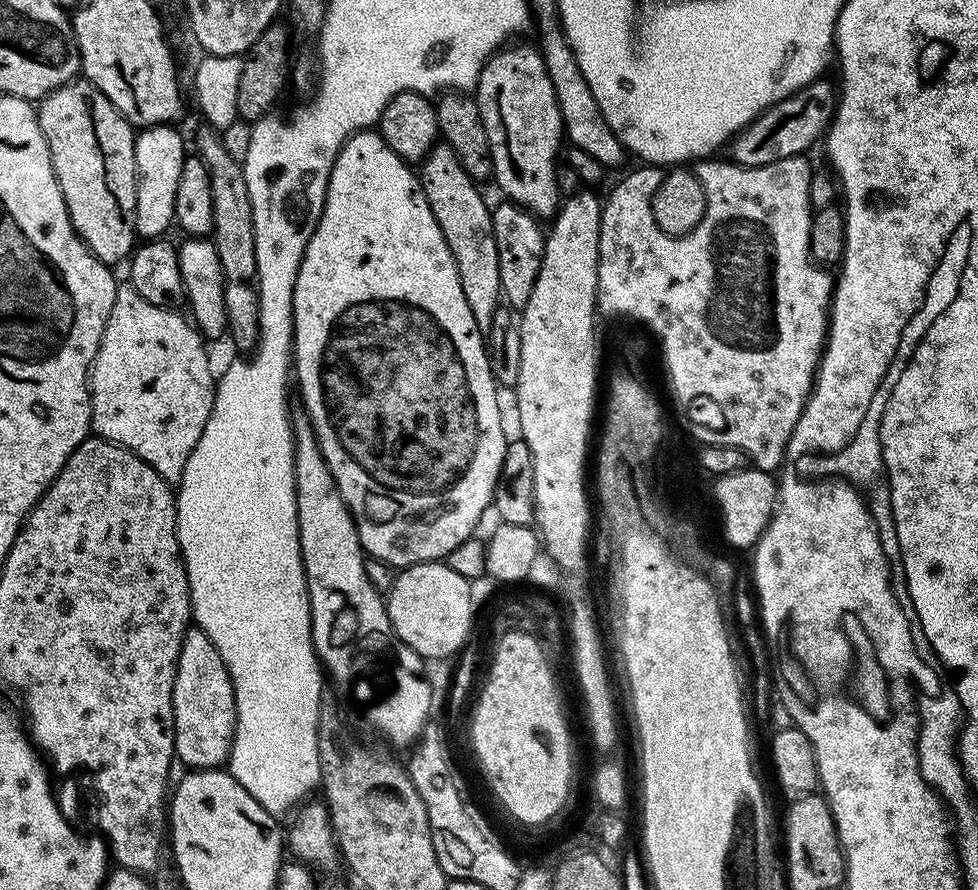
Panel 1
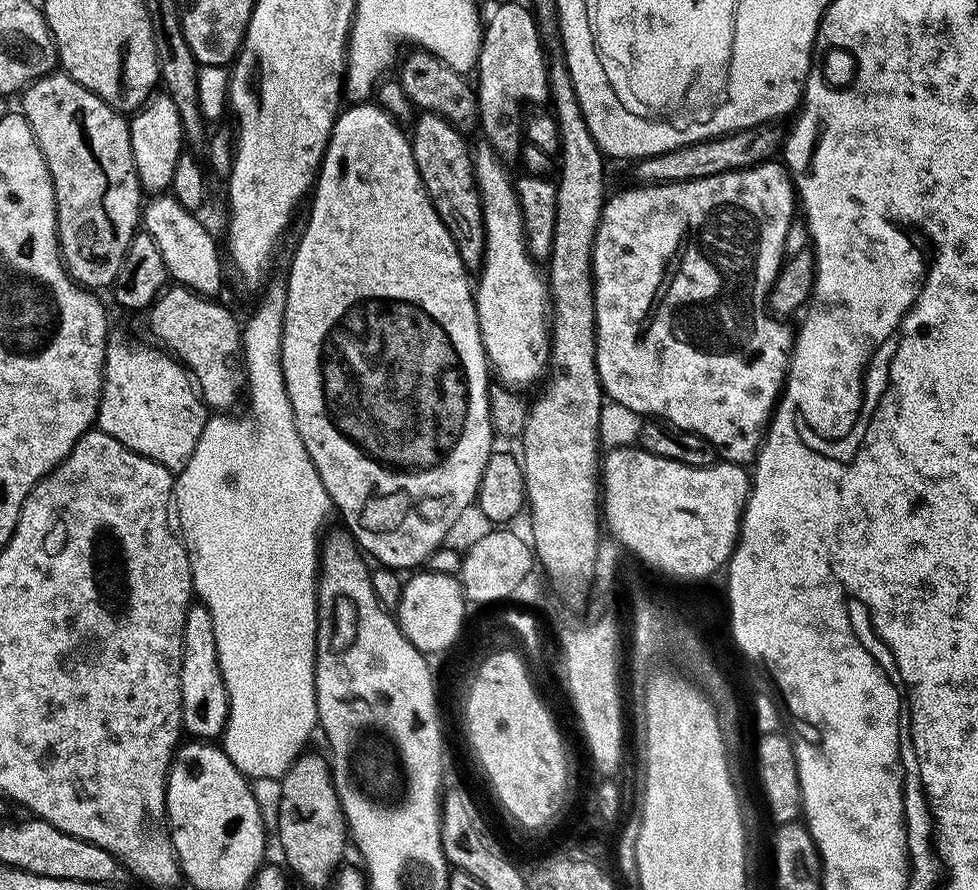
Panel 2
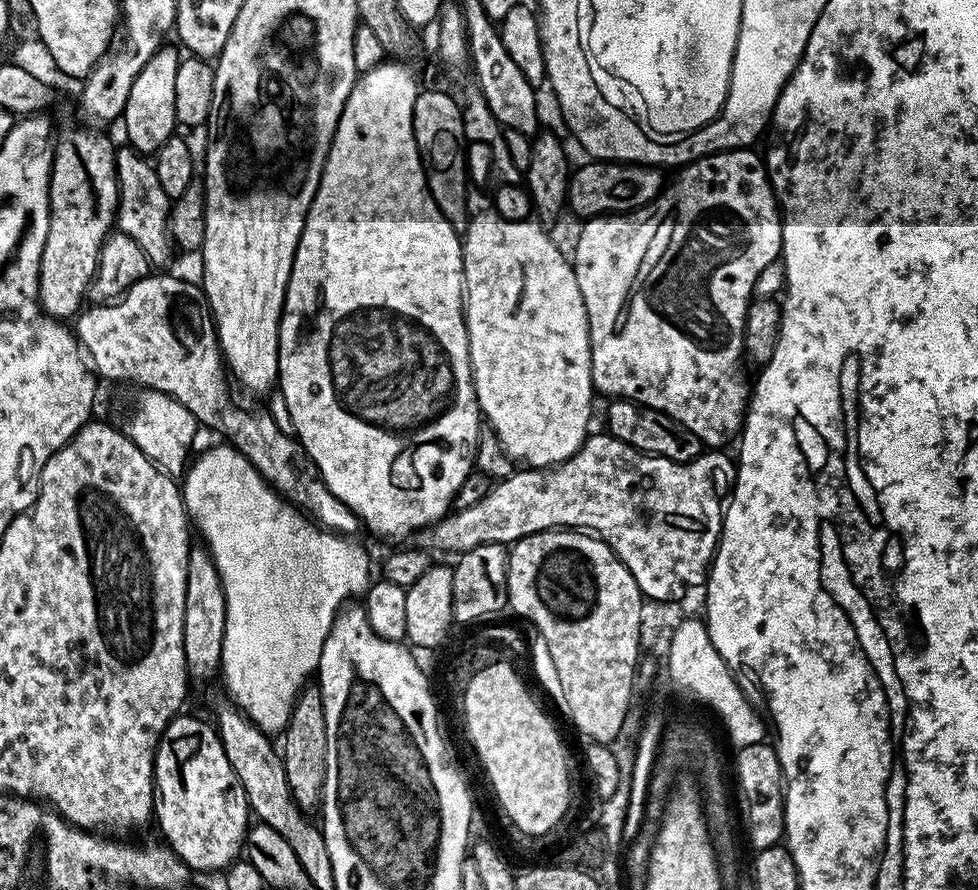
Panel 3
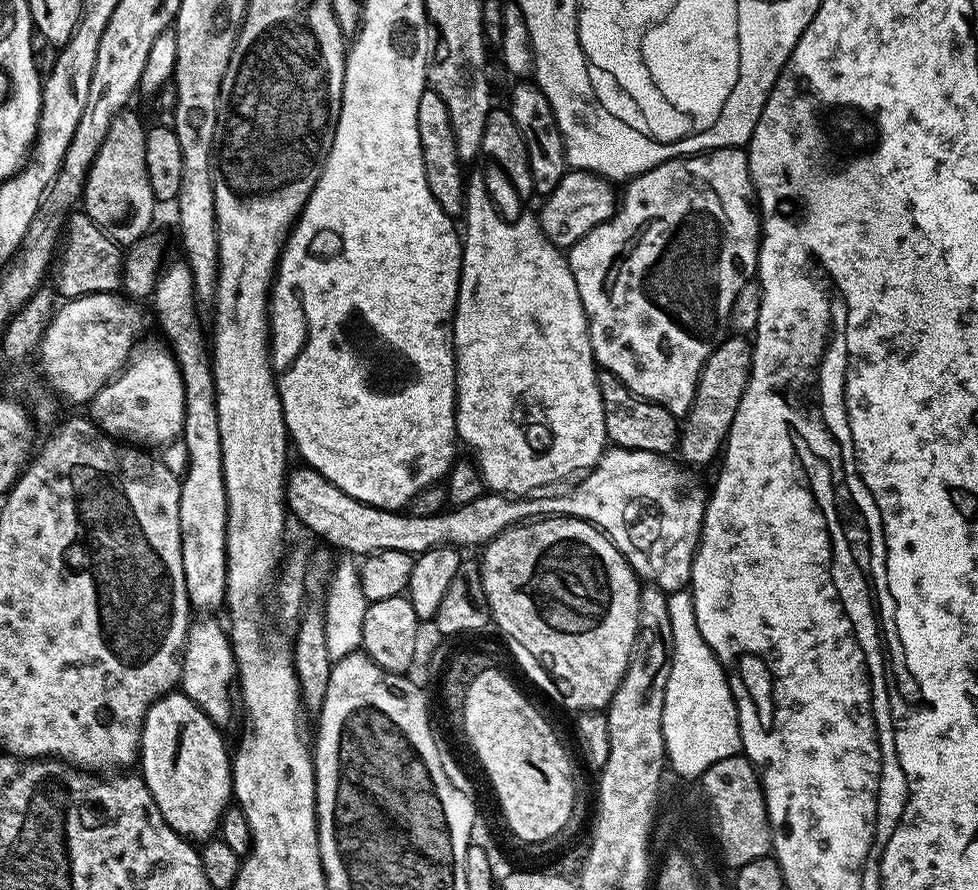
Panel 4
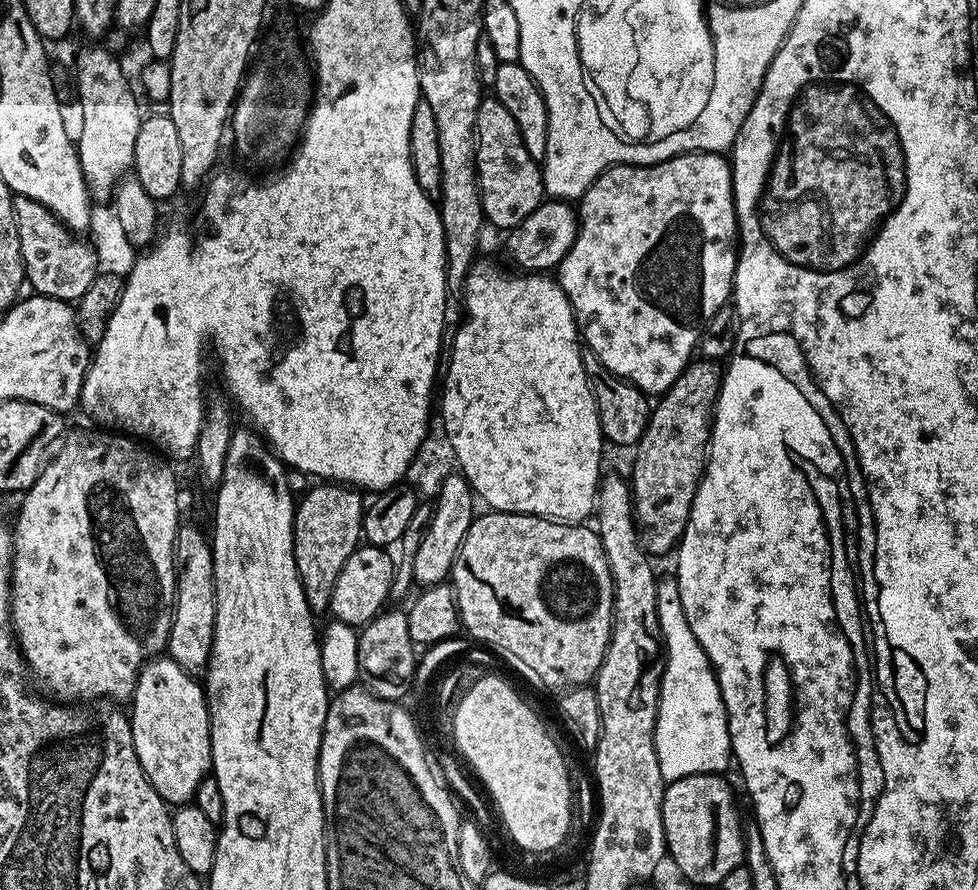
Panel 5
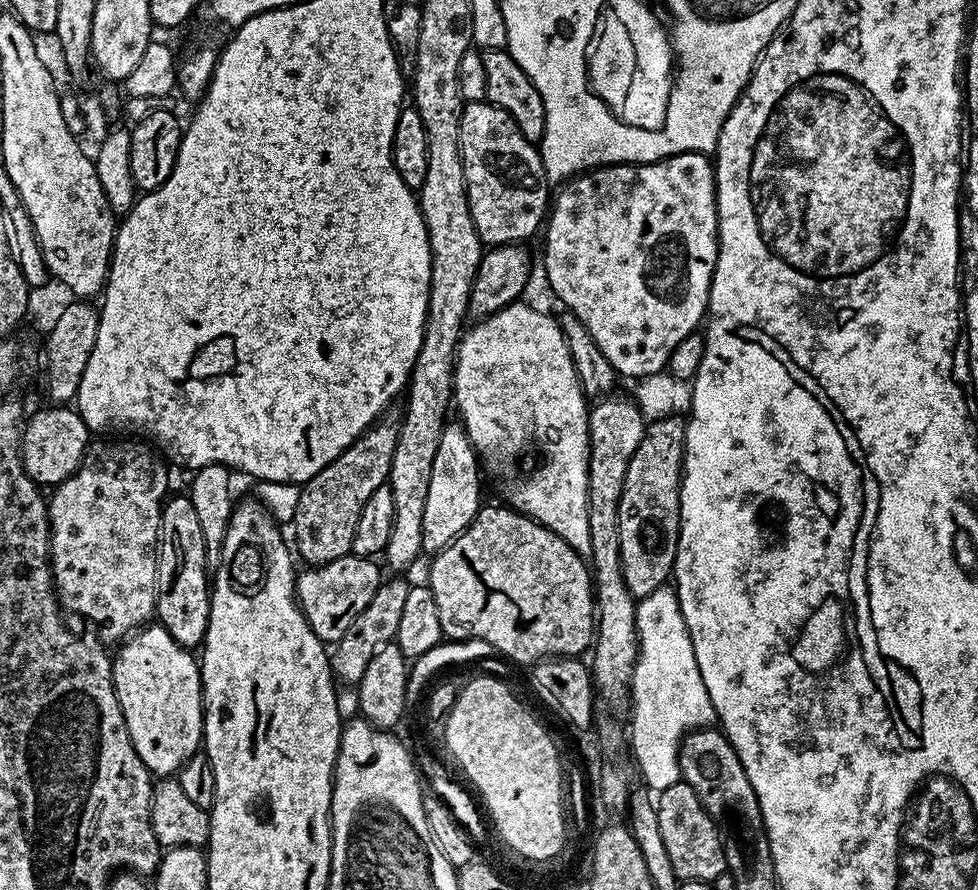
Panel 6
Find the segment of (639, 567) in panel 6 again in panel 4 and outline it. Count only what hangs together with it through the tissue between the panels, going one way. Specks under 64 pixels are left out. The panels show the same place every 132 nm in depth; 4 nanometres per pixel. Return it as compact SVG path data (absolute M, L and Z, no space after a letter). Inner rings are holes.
M729 335L714 350L714 354L706 358L696 383L694 402L687 416L683 417L680 430L678 456L685 465L708 464L721 455L751 373L752 345L743 335Z

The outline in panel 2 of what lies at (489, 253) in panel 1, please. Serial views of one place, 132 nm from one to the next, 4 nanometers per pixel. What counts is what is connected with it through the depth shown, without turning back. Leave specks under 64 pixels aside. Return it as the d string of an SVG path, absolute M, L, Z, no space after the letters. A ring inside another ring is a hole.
M421 111L412 126L412 153L422 178L424 193L446 226L464 267L469 270L479 269L484 262L484 207L480 205L480 189L476 186L476 173L472 166L473 153L470 144L468 148L464 141L465 133L437 112Z

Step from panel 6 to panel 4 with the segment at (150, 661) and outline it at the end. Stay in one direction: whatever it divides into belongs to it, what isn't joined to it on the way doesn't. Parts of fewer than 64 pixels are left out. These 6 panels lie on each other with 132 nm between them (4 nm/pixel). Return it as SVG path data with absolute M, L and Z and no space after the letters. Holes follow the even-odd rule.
M179 690L160 696L144 716L139 771L162 818L179 836L193 842L203 842L219 829L220 816L233 799L230 752L224 749L220 732L206 713Z

